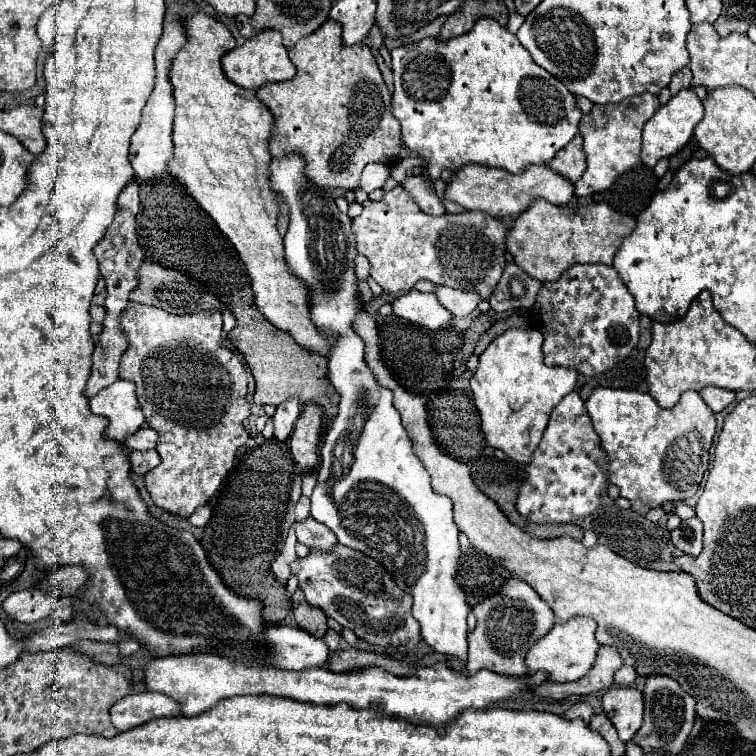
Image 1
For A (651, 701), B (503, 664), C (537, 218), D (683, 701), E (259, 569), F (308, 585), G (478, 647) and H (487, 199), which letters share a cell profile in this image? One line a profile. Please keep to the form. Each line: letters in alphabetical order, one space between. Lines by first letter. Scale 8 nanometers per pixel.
A D
B G
C
E
F
H

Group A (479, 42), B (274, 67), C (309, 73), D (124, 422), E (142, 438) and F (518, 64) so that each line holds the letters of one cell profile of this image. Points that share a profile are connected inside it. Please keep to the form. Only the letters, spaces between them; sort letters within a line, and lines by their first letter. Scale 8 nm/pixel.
A F
B
C
D
E

